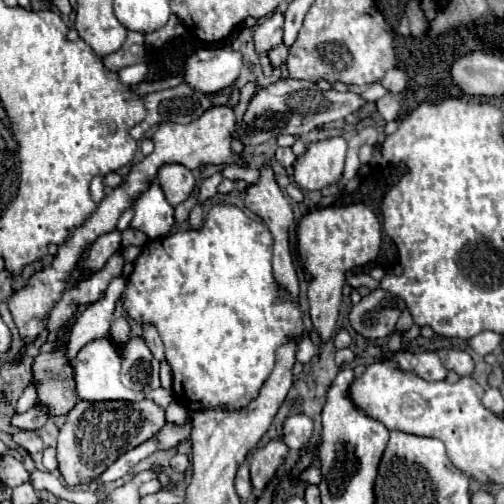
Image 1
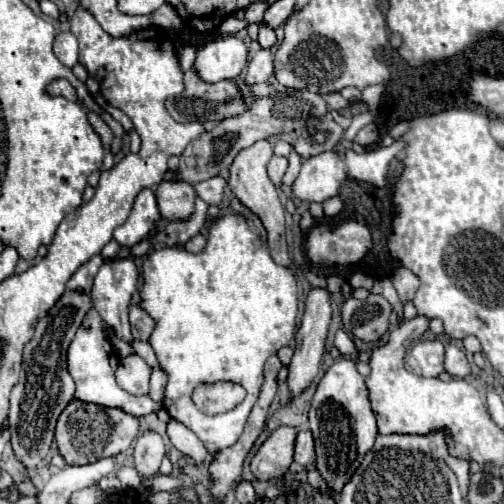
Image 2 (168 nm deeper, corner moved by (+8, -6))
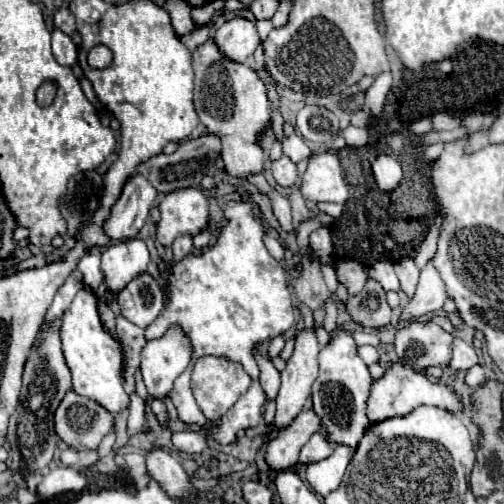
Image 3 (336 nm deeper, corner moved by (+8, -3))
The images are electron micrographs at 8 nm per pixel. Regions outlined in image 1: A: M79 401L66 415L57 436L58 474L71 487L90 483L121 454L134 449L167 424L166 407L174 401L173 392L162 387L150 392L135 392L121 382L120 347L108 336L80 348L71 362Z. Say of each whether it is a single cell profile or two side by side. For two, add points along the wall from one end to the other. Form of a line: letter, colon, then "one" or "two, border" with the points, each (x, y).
A: two, border (79, 400), (123, 399), (134, 401), (149, 398), (164, 411)

